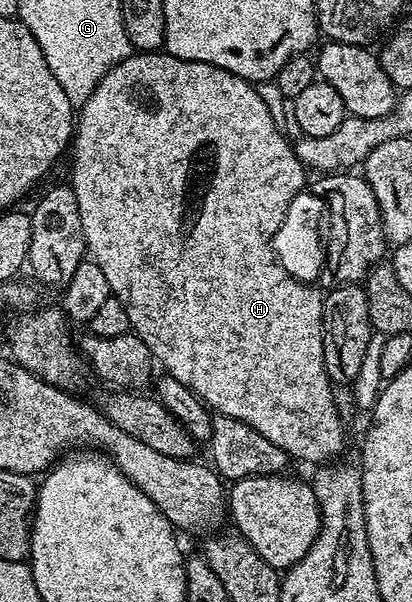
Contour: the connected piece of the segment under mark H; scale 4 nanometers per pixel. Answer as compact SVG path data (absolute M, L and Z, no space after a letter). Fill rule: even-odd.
M163 50L145 51L143 53L129 55L127 59L124 59L118 65L114 65L105 73L102 81L98 81L94 93L90 93L90 97L78 108L78 114L74 119L74 134L70 144L70 156L72 155L72 179L70 179L70 186L74 189L74 197L78 197L78 217L82 217L82 233L84 234L87 258L91 262L96 263L98 269L102 269L102 274L105 275L106 281L110 281L112 298L122 301L126 305L126 314L130 317L132 331L146 345L146 349L151 353L153 360L159 366L161 363L164 366L163 370L167 374L178 377L178 381L182 381L182 385L190 388L213 412L229 415L246 425L250 425L254 429L258 429L258 433L262 433L262 437L266 437L266 441L274 441L274 445L278 445L278 449L285 451L293 460L301 459L304 463L312 463L311 465L323 465L335 460L339 456L336 454L344 447L345 427L336 408L334 384L328 378L326 365L324 364L324 295L321 292L316 292L314 289L316 287L311 282L304 282L291 276L276 259L272 247L272 239L275 237L276 230L282 225L282 219L286 216L291 199L296 194L305 190L306 183L304 183L304 175L306 176L306 168L301 163L300 158L296 156L295 146L293 146L290 139L278 126L278 119L274 114L273 108L271 111L268 108L267 101L256 91L259 90L253 84L249 83L248 80L238 77L226 69L215 67L202 61L182 61L178 57L165 53Z

